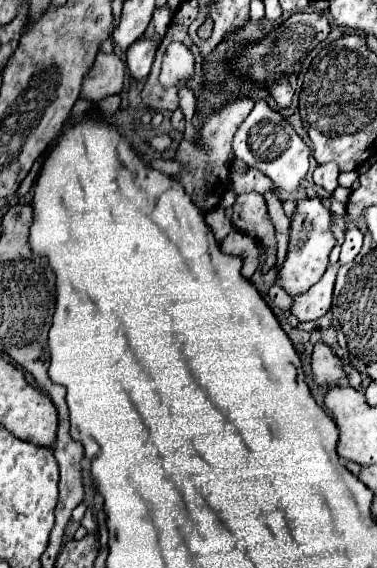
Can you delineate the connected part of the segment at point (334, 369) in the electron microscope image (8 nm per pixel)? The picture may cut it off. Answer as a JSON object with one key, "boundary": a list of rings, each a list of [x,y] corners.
{"boundary":[[[318,343],[312,353],[312,373],[318,385],[340,385],[346,381],[342,361],[324,343]]]}

